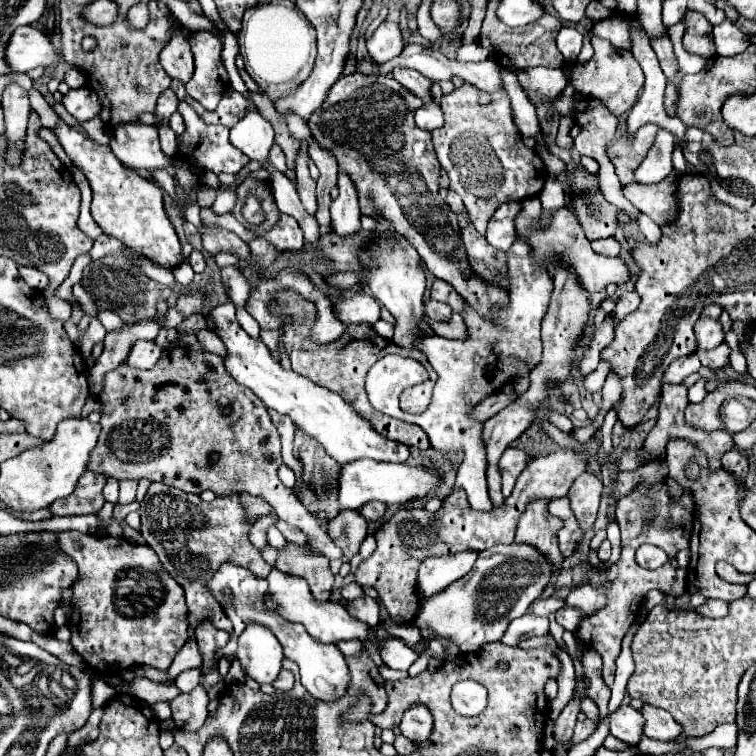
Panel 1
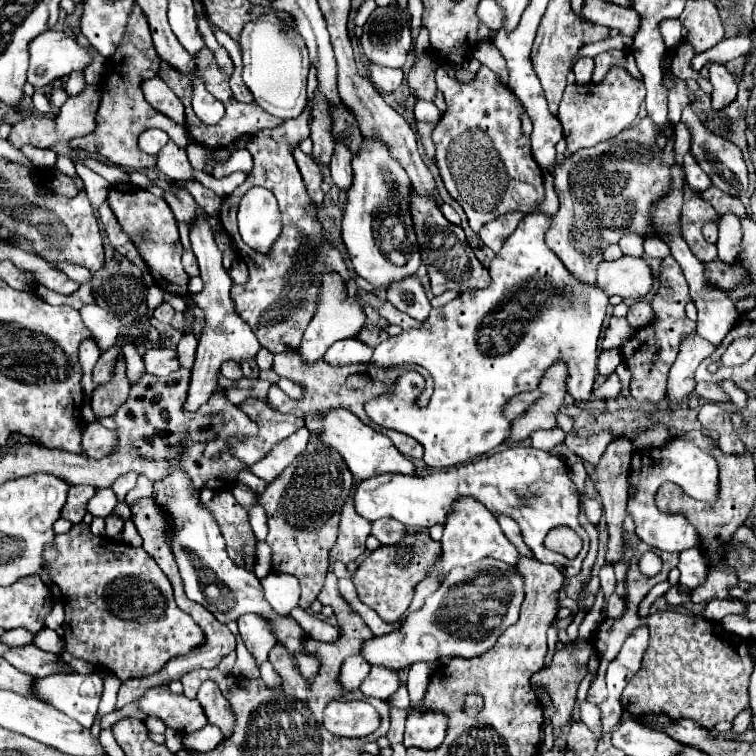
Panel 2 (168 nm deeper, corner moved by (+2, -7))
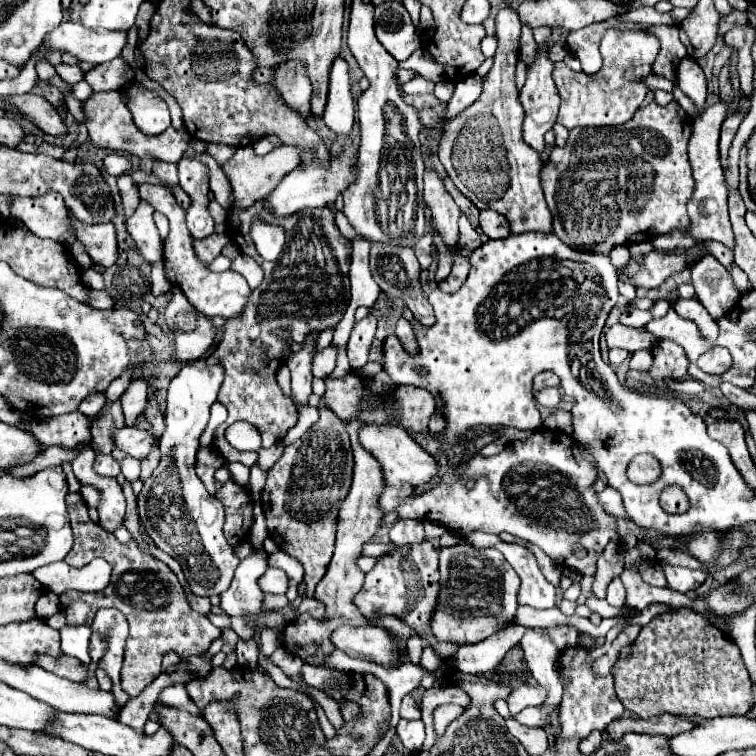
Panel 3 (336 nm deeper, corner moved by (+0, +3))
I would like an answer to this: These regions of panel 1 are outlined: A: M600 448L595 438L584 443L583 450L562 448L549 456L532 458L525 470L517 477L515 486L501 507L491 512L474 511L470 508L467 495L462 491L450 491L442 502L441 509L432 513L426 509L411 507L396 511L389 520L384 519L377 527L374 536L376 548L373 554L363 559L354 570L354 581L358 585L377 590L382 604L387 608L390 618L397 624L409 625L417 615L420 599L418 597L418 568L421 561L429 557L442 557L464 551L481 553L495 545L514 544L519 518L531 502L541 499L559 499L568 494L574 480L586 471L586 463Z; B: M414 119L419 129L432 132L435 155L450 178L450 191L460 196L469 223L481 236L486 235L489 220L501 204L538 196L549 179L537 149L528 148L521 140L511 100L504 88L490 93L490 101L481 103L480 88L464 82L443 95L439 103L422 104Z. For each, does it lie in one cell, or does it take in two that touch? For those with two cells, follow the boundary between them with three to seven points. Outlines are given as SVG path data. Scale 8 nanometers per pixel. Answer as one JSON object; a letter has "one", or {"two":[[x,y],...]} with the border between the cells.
{"A":"one","B":{"two":[[437,103],[440,105],[443,114],[443,122],[439,127],[431,131]]}}

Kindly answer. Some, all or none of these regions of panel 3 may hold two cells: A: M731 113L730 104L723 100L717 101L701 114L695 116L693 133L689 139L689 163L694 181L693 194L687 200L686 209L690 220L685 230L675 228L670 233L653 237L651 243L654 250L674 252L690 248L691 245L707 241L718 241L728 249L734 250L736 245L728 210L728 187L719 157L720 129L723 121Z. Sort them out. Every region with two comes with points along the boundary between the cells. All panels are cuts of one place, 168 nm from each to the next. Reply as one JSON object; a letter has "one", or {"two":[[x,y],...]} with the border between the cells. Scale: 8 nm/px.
{"A":"one"}

